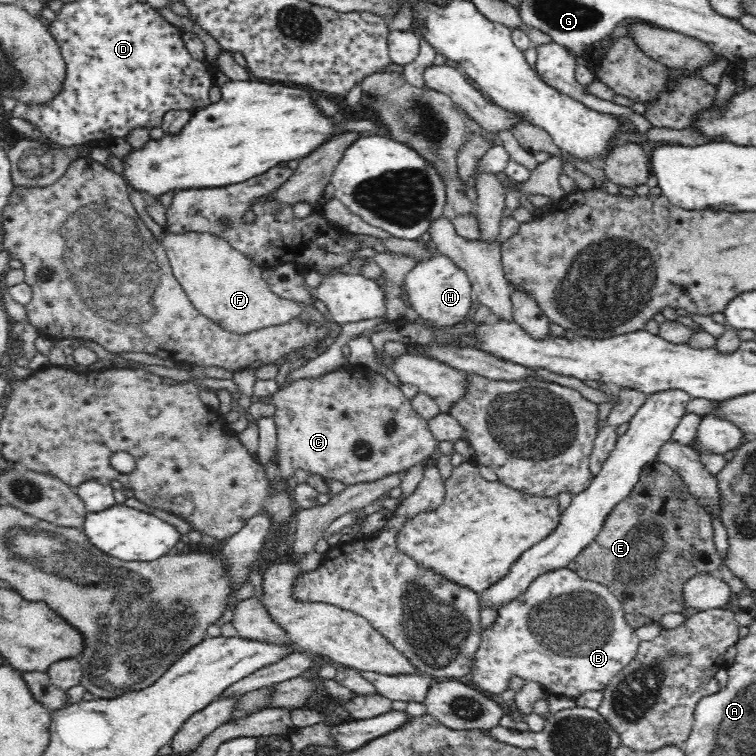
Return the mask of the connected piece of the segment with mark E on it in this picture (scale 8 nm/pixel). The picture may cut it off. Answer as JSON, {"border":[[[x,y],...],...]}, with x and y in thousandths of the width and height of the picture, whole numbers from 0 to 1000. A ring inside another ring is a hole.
{"border":[[[873,611],[865,614],[865,624],[868,624],[868,639],[860,646],[857,612],[854,612],[854,622],[849,623],[849,630],[847,628],[837,649],[807,677],[783,722],[772,725],[759,739],[759,755],[769,765],[810,778],[823,798],[827,819],[839,832],[872,824],[880,812],[902,807],[899,782],[903,780],[903,774],[923,759],[948,759],[954,747],[954,737],[944,718],[944,700],[938,677],[910,651],[907,659],[902,659],[909,672],[907,677],[894,680],[889,660],[880,657],[886,655],[888,648],[876,649],[880,643],[876,627],[886,624],[884,631],[889,631],[889,624]]]}

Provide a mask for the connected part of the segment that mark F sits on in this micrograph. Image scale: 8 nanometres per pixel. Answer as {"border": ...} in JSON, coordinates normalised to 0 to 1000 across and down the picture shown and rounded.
{"border":[[[217,302],[212,320],[254,403],[296,437],[325,442],[352,431],[378,429],[401,411],[397,402],[362,389],[348,366],[349,352],[333,347],[292,312],[251,304],[229,307]]]}

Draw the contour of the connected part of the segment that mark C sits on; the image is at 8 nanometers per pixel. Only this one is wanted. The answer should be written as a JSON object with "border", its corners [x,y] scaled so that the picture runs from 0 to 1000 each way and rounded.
{"border":[[[437,492],[418,500],[386,504],[354,533],[364,537],[361,556],[366,566],[365,620],[370,632],[386,632],[392,622],[421,627],[430,635],[448,635],[459,643],[503,635],[513,627],[538,623],[548,614],[567,611],[579,599],[581,583],[544,536],[529,512],[521,511],[504,493]]]}

